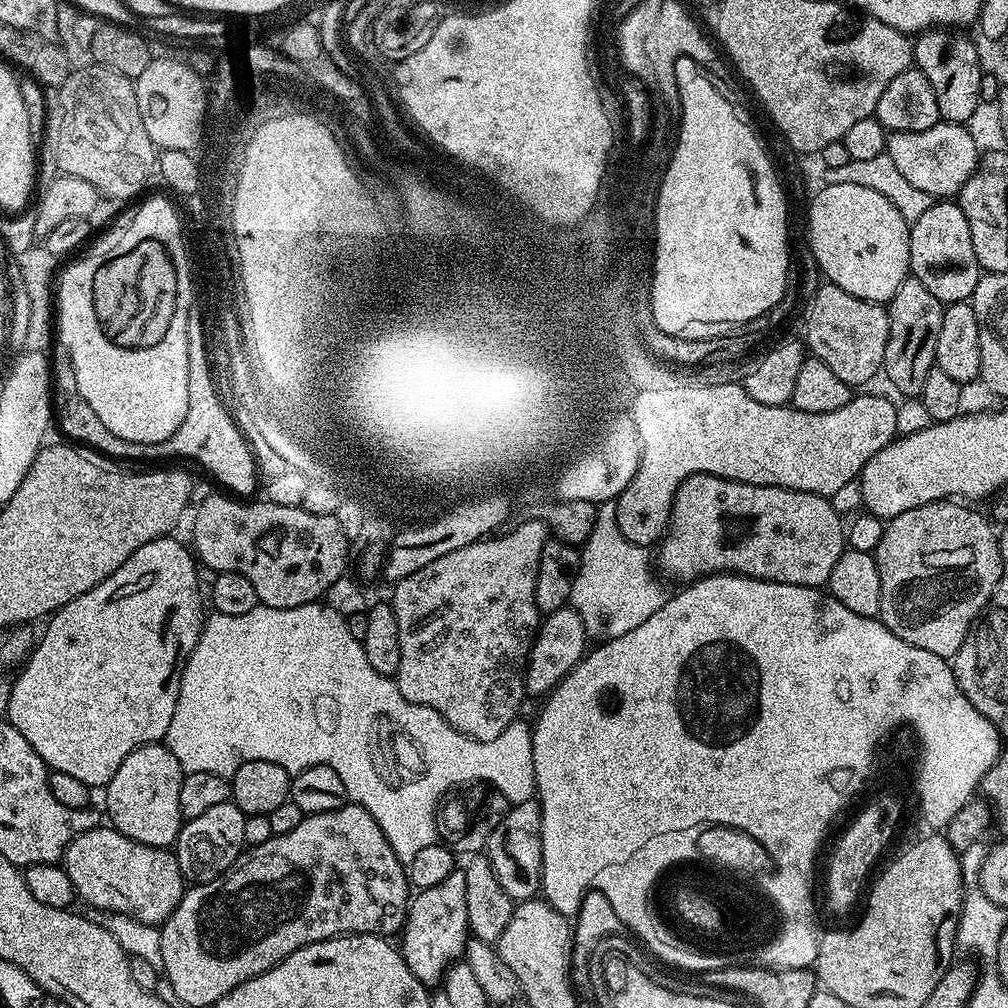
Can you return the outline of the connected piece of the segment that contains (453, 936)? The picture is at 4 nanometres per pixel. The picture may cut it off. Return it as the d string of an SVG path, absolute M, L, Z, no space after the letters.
M463 870L451 872L438 886L419 890L411 897L408 919L402 929L402 955L406 966L426 986L439 985L453 964L461 959L464 947L470 941L466 914L466 874Z

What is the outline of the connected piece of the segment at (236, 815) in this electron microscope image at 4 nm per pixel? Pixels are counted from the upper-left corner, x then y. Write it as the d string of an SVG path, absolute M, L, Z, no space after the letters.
M229 802L206 810L206 814L198 814L198 818L187 821L181 827L174 845L174 855L184 872L185 881L205 884L221 876L239 861L246 848L242 834L244 818L244 811L237 804Z

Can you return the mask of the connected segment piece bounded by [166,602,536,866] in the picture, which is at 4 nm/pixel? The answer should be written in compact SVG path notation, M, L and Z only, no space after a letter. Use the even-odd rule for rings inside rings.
M317 602L306 606L294 606L293 608L265 608L257 606L250 610L250 614L222 614L216 612L209 615L204 622L204 628L200 631L198 642L190 654L190 658L184 663L184 673L180 679L180 689L178 690L178 706L174 706L174 718L170 718L170 730L166 737L166 747L172 751L174 758L178 758L181 768L185 773L205 772L206 774L218 774L219 776L232 777L246 762L274 762L278 766L285 768L289 774L295 774L306 770L310 766L328 764L330 770L338 773L338 778L342 778L342 786L346 786L346 794L349 801L360 804L370 814L374 814L374 822L382 826L382 834L386 834L386 842L394 850L394 854L406 866L414 862L414 857L431 844L437 843L436 824L438 828L438 809L442 801L449 795L451 788L456 788L459 784L472 784L475 780L485 780L488 784L493 784L495 791L508 799L509 805L521 804L536 796L536 779L534 778L534 754L532 753L532 730L523 719L517 718L509 728L502 730L498 738L490 742L482 742L454 730L434 710L430 710L421 704L412 704L398 690L395 679L390 676L378 674L374 666L366 659L366 650L363 643L354 634L350 634L348 617L336 606L328 602ZM392 740L409 740L413 744L404 744L400 752L408 756L413 752L420 756L424 763L424 769L417 776L408 776L405 780L392 781Z

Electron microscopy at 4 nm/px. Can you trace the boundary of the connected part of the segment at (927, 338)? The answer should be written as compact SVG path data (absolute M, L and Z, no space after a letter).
M909 278L902 282L902 286L898 286L894 298L888 301L886 307L888 309L888 321L890 322L890 338L886 342L883 375L885 377L888 375L889 382L901 392L901 397L919 397L922 382L926 382L926 374L930 374L930 370L936 362L938 330L942 330L945 305L941 304L938 298L934 298L934 294L930 294L930 290L926 290L926 286L922 286L922 282Z

